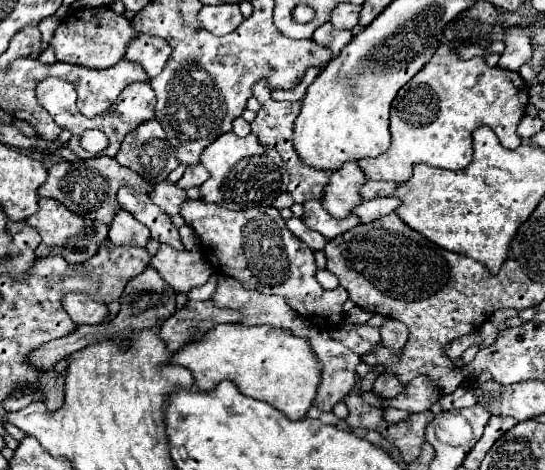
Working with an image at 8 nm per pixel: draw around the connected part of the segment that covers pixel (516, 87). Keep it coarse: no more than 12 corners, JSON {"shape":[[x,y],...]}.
{"shape":[[440,45],[396,95],[392,145],[358,165],[406,183],[464,169],[472,131],[522,139],[520,75]]}

